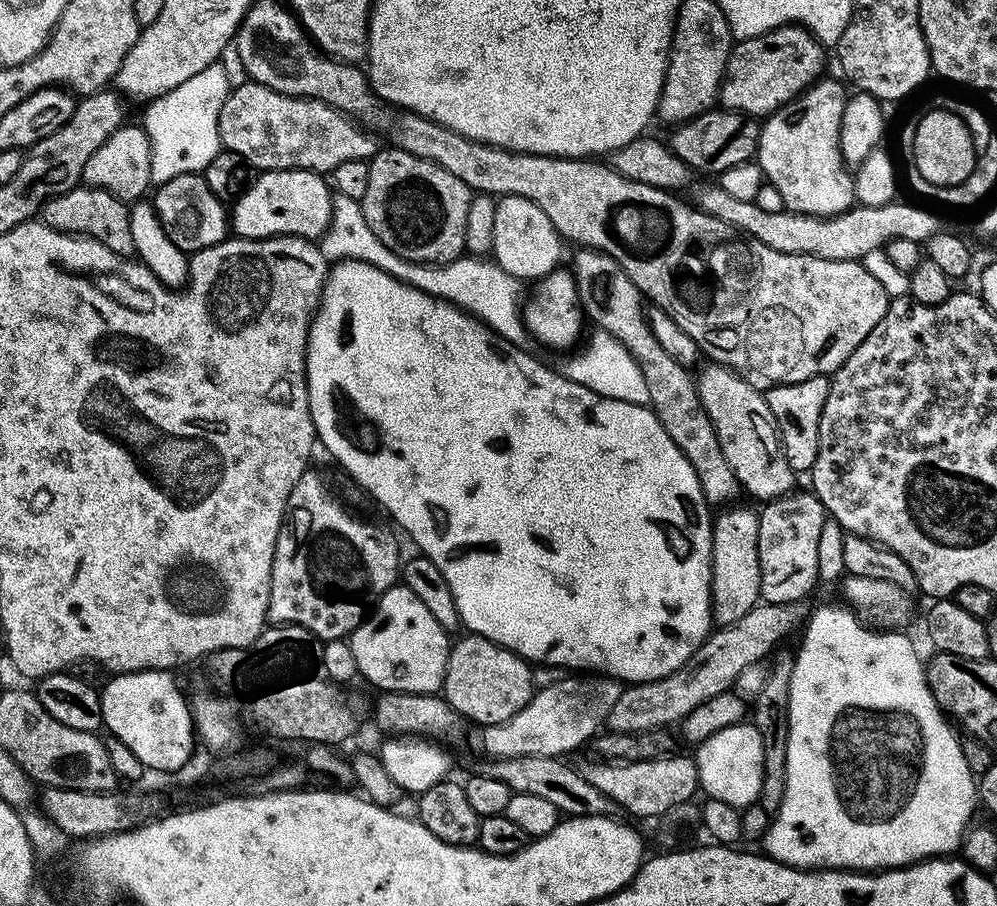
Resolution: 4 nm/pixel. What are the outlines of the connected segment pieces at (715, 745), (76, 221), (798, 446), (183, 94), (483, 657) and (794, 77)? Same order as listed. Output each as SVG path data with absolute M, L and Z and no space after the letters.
M741 722L734 726L726 726L726 730L718 730L718 734L710 734L706 742L702 742L694 752L698 766L700 787L705 797L718 802L730 802L730 806L747 810L755 805L762 790L762 734L758 734L756 725Z
M77 186L66 194L47 200L42 209L42 219L51 228L60 232L71 232L81 236L89 236L102 246L114 250L114 254L131 257L134 253L134 237L130 235L129 205L101 188Z
M815 376L806 378L806 382L777 384L767 389L768 405L776 419L776 431L780 445L784 447L786 462L797 474L811 473L818 458L818 438L820 437L820 419L822 406L826 406L829 377Z
M219 63L210 65L206 70L202 70L202 74L194 74L194 78L186 78L186 82L182 82L182 86L170 90L165 96L151 101L145 107L148 109L144 112L142 127L152 143L151 183L153 185L159 186L170 182L170 178L174 178L178 174L203 173L204 167L221 152L218 118L224 100L230 91L230 83L228 84L228 76L220 67Z
M464 634L457 644L455 641L449 647L442 695L448 705L456 711L457 717L464 719L465 716L466 719L480 724L479 726L504 724L510 718L514 718L514 714L518 714L518 710L522 710L532 701L534 695L532 671L529 661L514 654L508 648L503 648L502 645L495 644L493 640L487 640L484 636Z
M784 24L763 36L733 43L724 80L720 83L719 103L733 112L767 118L821 79L824 52L825 45L798 24Z

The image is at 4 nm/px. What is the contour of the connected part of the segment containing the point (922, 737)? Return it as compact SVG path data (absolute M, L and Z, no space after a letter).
M824 604L816 613L813 611L806 620L808 629L804 632L804 641L794 652L788 703L790 738L786 746L786 790L782 806L774 814L773 820L776 821L764 836L763 851L779 864L805 870L887 870L907 868L929 858L951 857L955 853L952 851L963 845L964 833L973 823L976 808L978 810L978 780L970 766L966 766L966 758L962 758L961 737L952 733L953 725L936 704L928 685L925 661L920 661L915 646L903 636L905 633L900 630L875 631L861 623L852 608L841 607Z

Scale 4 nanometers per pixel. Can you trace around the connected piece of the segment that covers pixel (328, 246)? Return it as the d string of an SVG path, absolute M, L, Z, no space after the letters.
M339 194L332 198L332 221L318 241L320 253L329 262L341 260L361 260L367 264L378 266L394 278L403 280L405 284L412 284L426 294L436 296L440 300L447 300L449 304L468 312L471 316L481 320L487 328L492 329L503 340L519 345L520 339L525 339L526 329L522 319L522 295L520 296L521 281L515 280L499 264L488 258L477 258L465 254L449 264L415 264L409 260L398 258L382 241L378 234L366 226L364 211L360 209L360 201L346 198Z

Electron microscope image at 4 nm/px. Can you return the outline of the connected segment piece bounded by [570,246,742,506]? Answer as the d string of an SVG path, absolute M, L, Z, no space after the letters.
M583 246L575 249L572 256L570 271L576 279L576 289L580 295L580 306L589 321L596 323L595 327L602 332L609 332L638 362L642 370L642 378L646 378L648 404L655 412L658 422L670 434L674 446L682 450L682 454L694 466L694 474L702 486L702 494L709 505L728 506L733 503L736 495L741 495L742 489L734 470L730 470L730 462L722 454L722 446L718 446L718 438L706 410L700 404L700 395L696 389L693 373L682 367L666 350L662 350L658 338L648 325L646 315L646 300L641 296L638 286L610 258L610 254L599 252L597 248Z

